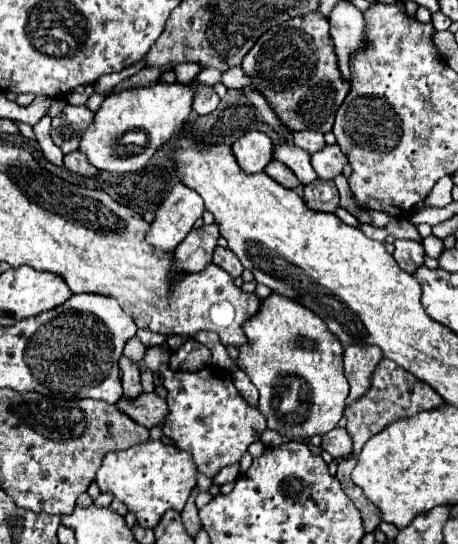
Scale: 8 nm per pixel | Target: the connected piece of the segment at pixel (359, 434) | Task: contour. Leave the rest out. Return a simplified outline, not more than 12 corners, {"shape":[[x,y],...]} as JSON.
{"shape":[[380,360],[344,408],[356,456],[390,422],[442,406],[436,390]]}

